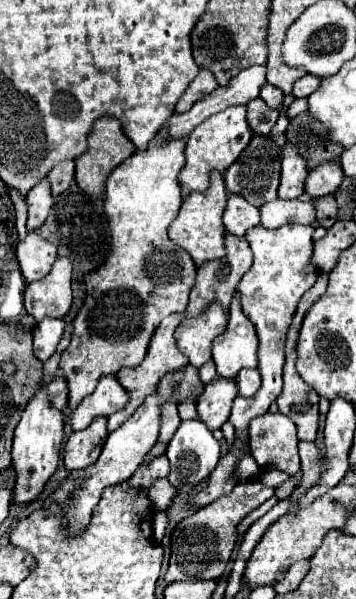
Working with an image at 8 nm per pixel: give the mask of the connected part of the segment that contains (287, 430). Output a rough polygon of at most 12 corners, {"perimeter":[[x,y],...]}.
{"perimeter":[[281,412],[253,418],[251,456],[261,470],[299,472],[297,428]]}

